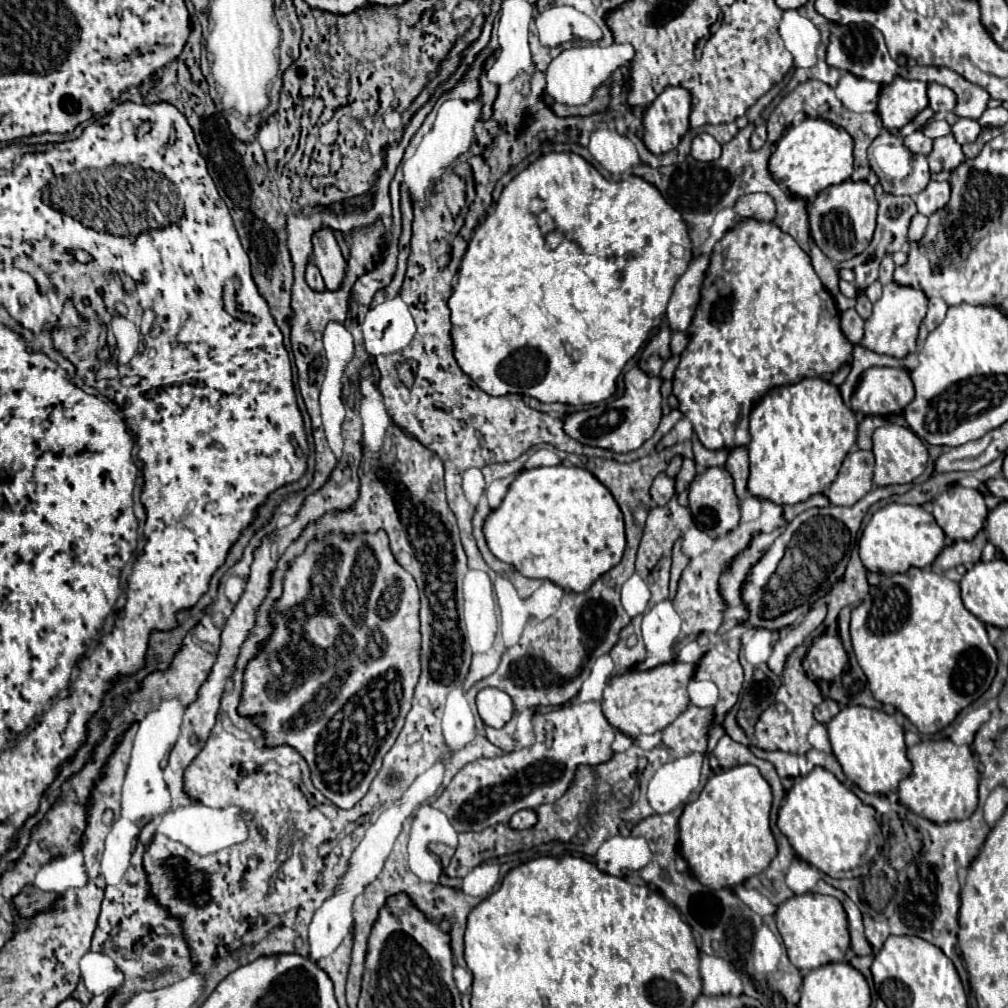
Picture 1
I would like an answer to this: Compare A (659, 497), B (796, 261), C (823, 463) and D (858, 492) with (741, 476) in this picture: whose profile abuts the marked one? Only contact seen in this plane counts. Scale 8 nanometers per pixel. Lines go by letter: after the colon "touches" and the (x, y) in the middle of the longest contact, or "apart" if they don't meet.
A: apart
B: touches (738, 447)
C: touches (749, 470)
D: apart

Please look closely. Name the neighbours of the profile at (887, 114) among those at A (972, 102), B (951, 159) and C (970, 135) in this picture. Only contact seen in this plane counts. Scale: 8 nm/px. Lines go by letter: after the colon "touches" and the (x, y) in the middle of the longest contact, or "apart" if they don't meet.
A: touches (915, 79)
B: apart
C: apart

